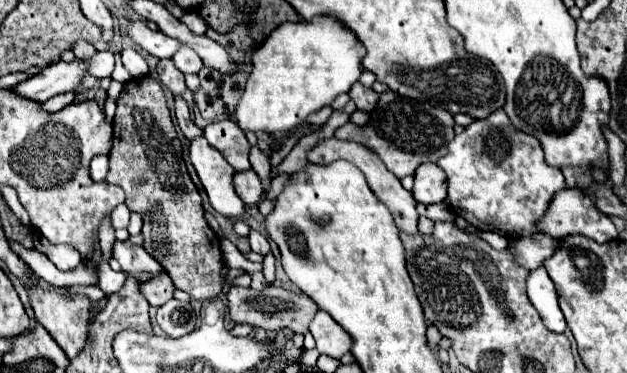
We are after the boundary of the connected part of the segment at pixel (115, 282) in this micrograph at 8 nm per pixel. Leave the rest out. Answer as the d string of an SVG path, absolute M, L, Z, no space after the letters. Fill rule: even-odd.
M102 260L99 265L99 287L101 291L105 291L105 295L113 295L113 293L119 293L121 291L121 285L125 283L125 273L119 271L115 273L109 266L107 261Z

